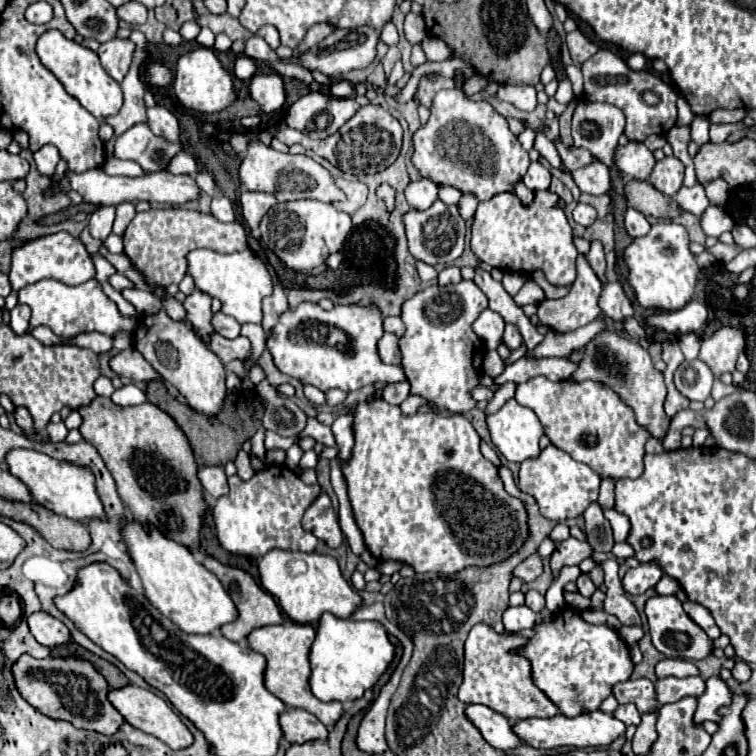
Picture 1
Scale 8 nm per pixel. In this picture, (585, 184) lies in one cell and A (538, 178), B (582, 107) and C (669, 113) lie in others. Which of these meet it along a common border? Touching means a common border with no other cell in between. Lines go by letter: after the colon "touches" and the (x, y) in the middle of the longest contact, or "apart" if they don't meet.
A: apart
B: touches (603, 162)
C: apart

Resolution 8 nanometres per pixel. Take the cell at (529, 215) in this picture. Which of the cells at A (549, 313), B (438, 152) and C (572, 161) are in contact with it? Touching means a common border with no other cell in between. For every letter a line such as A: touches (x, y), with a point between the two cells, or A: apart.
A: touches (575, 270)
B: touches (497, 195)
C: apart

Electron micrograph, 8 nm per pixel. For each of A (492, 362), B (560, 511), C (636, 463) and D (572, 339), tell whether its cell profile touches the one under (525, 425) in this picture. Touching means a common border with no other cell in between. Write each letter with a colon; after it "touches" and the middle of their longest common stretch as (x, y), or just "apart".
A: apart
B: touches (531, 458)
C: touches (532, 411)
D: apart

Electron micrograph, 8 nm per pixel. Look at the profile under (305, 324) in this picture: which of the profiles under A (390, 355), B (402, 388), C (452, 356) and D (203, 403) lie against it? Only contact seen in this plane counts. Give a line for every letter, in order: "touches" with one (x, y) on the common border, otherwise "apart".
A: touches (380, 356)
B: touches (396, 382)
C: touches (403, 372)
D: apart

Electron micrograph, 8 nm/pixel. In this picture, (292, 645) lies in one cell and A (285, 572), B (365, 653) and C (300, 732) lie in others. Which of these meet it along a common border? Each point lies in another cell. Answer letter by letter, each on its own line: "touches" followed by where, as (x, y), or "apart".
A: touches (301, 623)
B: touches (310, 672)
C: touches (312, 715)

